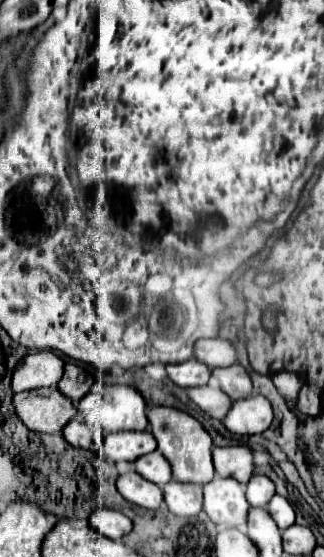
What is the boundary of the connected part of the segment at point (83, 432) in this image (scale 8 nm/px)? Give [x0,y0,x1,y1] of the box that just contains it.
[63,419,93,449]

